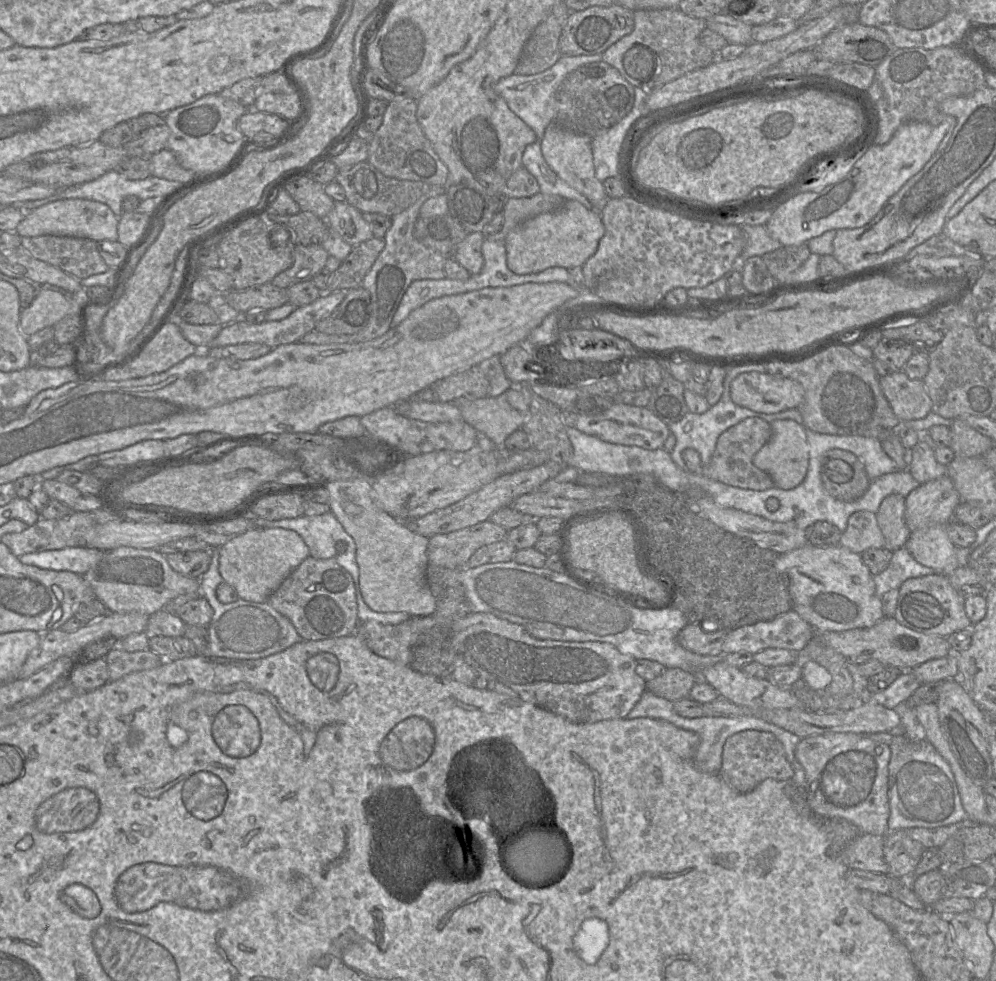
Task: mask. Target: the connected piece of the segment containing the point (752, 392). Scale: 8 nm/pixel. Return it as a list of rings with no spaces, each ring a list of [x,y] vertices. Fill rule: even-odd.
[[[765,372],[739,374],[730,384],[732,401],[743,408],[773,414],[798,408],[803,402],[804,389],[800,383]]]

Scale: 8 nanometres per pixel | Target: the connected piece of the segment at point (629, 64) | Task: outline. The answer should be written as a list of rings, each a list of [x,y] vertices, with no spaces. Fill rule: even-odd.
[[[678,8],[637,10],[633,17],[632,32],[602,53],[602,61],[616,68],[632,86],[652,91],[716,60],[716,53],[700,43],[705,19],[690,17]]]

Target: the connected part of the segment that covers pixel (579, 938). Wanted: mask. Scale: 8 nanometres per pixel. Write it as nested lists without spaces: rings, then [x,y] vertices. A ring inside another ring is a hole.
[[[589,918],[584,920],[572,938],[572,949],[577,949],[579,952],[579,957],[580,953],[582,952],[582,958],[584,959],[584,962],[596,962],[606,949],[606,944],[608,941],[608,926],[606,931],[606,942],[600,943],[600,922],[605,921],[599,918]]]

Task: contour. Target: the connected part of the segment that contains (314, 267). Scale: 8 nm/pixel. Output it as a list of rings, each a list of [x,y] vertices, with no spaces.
[[[296,244],[293,264],[276,275],[271,283],[287,289],[296,283],[312,280],[319,271],[325,268],[328,257],[328,252],[320,244]]]

